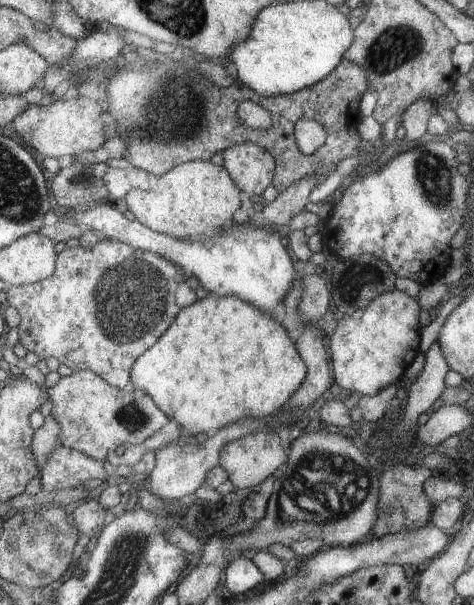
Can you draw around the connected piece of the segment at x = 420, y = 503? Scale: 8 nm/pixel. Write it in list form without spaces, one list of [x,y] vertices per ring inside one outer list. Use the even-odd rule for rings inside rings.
[[[391,464],[378,477],[378,515],[370,532],[364,538],[376,539],[389,533],[399,532],[407,528],[426,526],[430,520],[430,502],[422,489],[426,478],[434,478],[435,472],[431,469],[412,468],[405,464]]]

